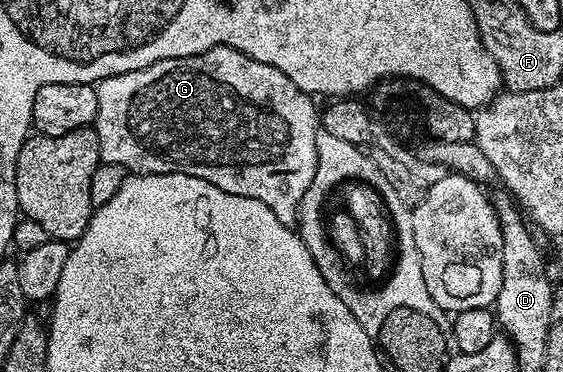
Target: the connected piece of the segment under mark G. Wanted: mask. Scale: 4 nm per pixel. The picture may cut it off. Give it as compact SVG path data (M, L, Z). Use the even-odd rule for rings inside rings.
M219 45L198 55L162 59L145 69L126 71L117 77L104 77L99 81L96 85L98 115L94 128L98 135L101 162L118 164L129 174L194 175L214 183L214 187L222 187L222 191L230 191L230 195L246 195L266 203L280 221L287 222L288 216L297 212L294 203L304 201L302 189L310 187L315 175L314 155L318 155L318 109L316 111L316 105L312 102L315 100L302 92L282 71L278 71L278 67L270 67L270 63L258 63L247 57L242 67L226 71L226 63L220 63L222 53L226 55L228 51L224 51L224 45ZM214 97L222 97L224 101L242 99L244 109L224 115L222 109L218 111L218 107L214 107Z

